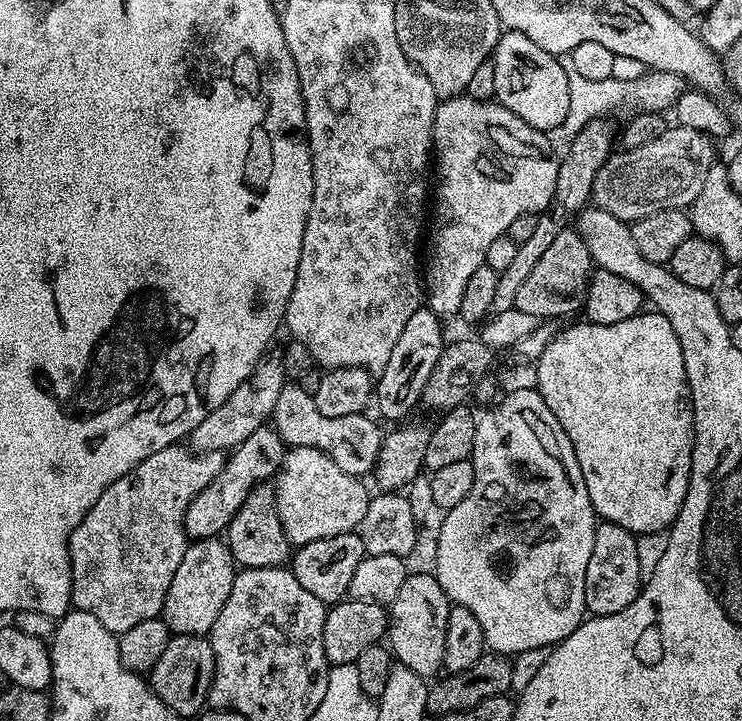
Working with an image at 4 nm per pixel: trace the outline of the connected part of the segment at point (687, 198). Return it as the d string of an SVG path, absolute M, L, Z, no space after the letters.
M668 126L661 137L654 138L654 142L610 155L602 170L598 170L598 178L594 178L592 183L591 203L606 210L606 214L614 214L614 218L629 222L646 218L646 214L658 214L658 210L687 209L698 198L698 194L702 194L706 174L710 174L713 164L717 163L716 148L712 144L715 144L713 137L707 132L683 126Z

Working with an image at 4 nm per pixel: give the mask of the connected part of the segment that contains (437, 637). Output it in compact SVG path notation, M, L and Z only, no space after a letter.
M408 575L406 582L402 582L402 590L398 590L398 598L394 598L387 609L386 644L396 664L406 666L414 670L414 674L425 678L435 677L443 669L449 607L448 595L442 590L435 575Z

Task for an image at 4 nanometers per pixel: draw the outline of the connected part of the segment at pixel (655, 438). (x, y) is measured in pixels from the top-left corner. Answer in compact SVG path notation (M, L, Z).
M642 310L634 318L626 318L626 322L614 322L613 324L590 324L581 322L573 328L568 328L565 332L560 331L553 335L552 341L546 346L546 350L540 355L540 359L535 361L536 381L534 387L539 392L541 398L546 402L546 406L550 406L550 414L554 414L554 418L558 418L558 422L562 426L562 430L566 430L566 438L570 438L570 442L574 446L574 454L578 458L578 466L582 470L582 478L586 482L586 494L590 494L590 502L594 506L597 517L601 521L609 524L617 524L622 526L628 532L641 536L642 534L654 534L657 532L668 532L672 527L672 523L678 520L678 510L682 510L682 502L688 497L688 483L690 482L690 470L692 469L692 442L696 434L696 423L692 420L692 395L690 394L690 386L686 378L686 366L682 358L682 346L678 342L678 334L674 334L674 326L670 326L670 322L664 315L655 310Z

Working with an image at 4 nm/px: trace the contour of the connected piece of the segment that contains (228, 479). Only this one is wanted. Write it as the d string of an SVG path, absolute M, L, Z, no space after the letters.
M271 426L254 430L250 438L246 438L232 449L220 473L192 499L186 510L184 532L188 535L189 541L211 540L227 533L234 514L238 514L242 502L246 502L246 494L250 494L250 490L257 484L271 481L279 472L285 451L284 439Z

